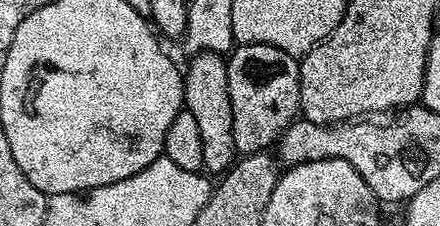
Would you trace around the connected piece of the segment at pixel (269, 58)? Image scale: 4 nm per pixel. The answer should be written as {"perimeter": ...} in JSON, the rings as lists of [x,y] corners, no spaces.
{"perimeter":[[[239,44],[226,59],[233,104],[233,144],[240,155],[270,151],[300,113],[296,55],[265,44]]]}

